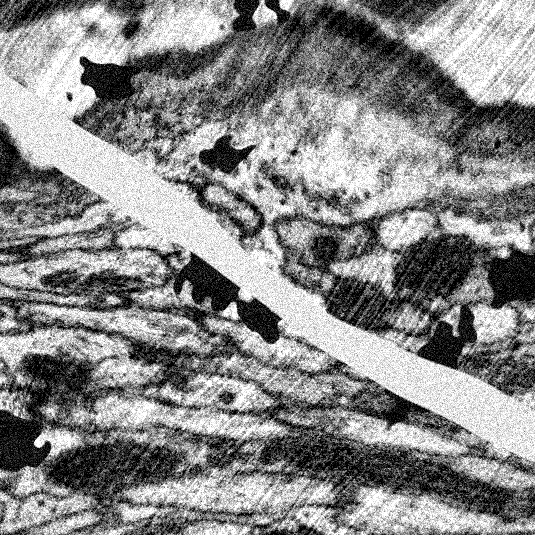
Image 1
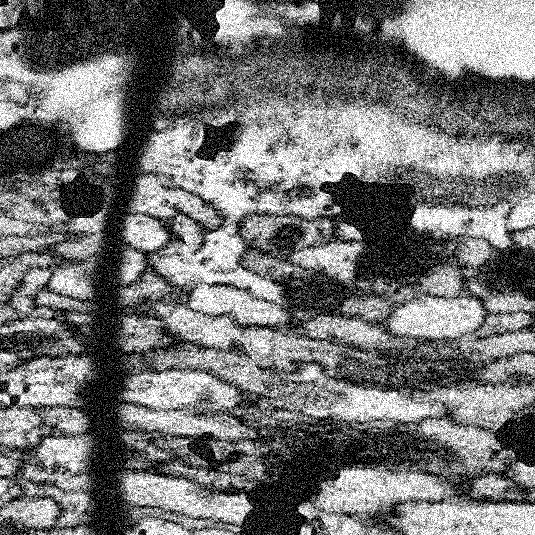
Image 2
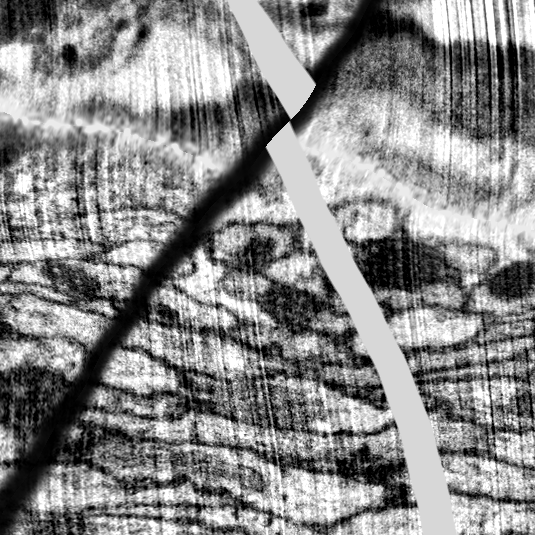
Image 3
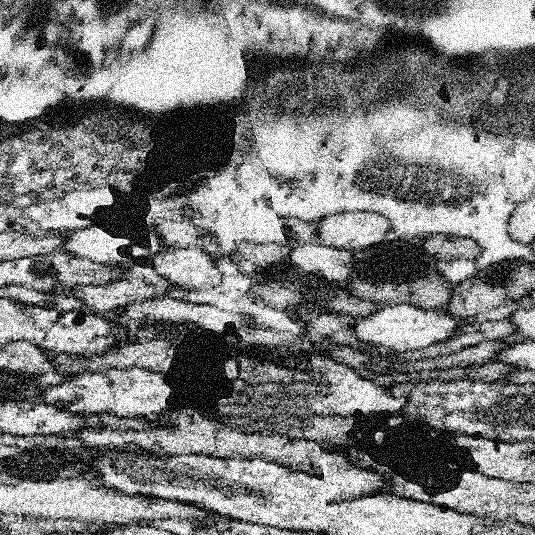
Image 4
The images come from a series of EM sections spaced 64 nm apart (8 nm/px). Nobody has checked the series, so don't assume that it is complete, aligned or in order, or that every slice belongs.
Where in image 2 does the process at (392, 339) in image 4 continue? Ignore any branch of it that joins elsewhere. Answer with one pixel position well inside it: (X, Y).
(427, 318)

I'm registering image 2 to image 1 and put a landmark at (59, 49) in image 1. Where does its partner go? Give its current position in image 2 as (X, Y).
(104, 94)

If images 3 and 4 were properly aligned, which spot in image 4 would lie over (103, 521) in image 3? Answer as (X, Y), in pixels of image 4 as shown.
(142, 530)

